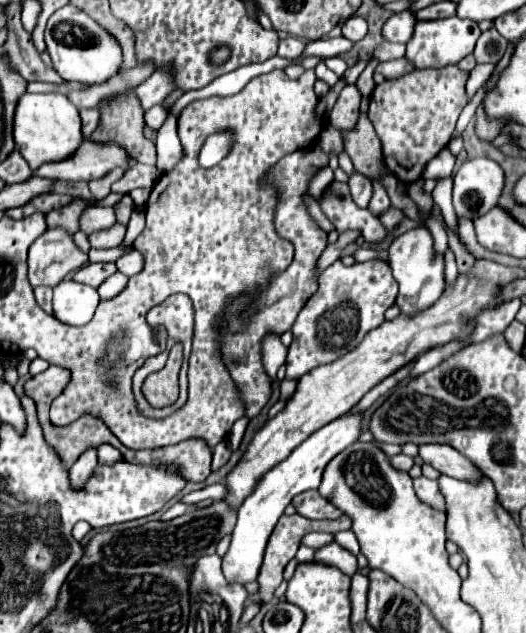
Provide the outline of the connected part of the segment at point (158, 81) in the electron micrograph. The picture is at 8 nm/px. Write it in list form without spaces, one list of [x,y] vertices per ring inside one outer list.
[[[155,72],[151,74],[145,82],[141,82],[133,94],[137,96],[137,100],[141,102],[143,110],[149,110],[155,104],[161,104],[163,98],[173,92],[173,84],[169,84],[169,76],[165,76],[165,72]]]

